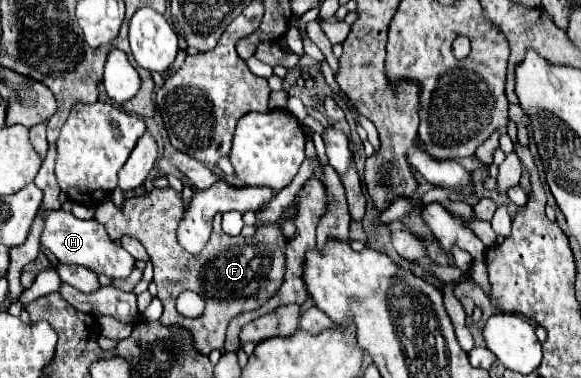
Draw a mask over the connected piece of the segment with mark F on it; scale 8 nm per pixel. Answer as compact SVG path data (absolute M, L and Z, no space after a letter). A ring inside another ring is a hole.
M153 187L151 193L145 197L127 199L123 209L117 209L109 199L105 203L99 203L95 209L95 219L107 227L107 233L113 241L117 241L119 235L133 235L145 245L155 271L157 297L165 307L159 323L165 327L167 325L185 327L191 333L195 351L199 351L201 355L209 355L213 349L223 347L225 331L233 317L247 311L255 311L281 287L285 273L285 243L287 243L285 235L281 233L281 223L295 219L297 205L289 203L289 207L283 209L281 217L275 223L257 227L257 233L247 239L241 235L239 237L225 235L221 229L221 213L217 213L213 219L211 239L197 257L183 251L181 245L177 243L175 229L181 221L181 211L183 205L181 201L175 201L173 187L165 189ZM185 289L199 293L207 303L205 313L197 319L185 319L175 309L175 299Z

